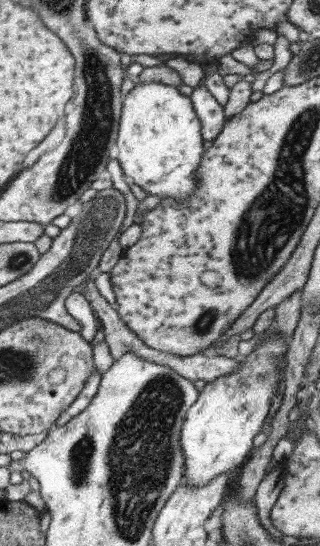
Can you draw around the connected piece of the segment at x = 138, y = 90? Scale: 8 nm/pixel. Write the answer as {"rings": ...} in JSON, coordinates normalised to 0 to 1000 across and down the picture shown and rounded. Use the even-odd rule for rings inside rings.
{"rings":[[[422,148],[416,165],[384,178],[384,183],[359,282],[394,328],[441,341],[463,357],[481,355],[503,366],[544,363],[544,368],[581,368],[606,357],[606,348],[619,342],[616,311],[625,310],[641,278],[628,227],[603,201],[594,178],[572,176],[553,159],[503,150]]]}

